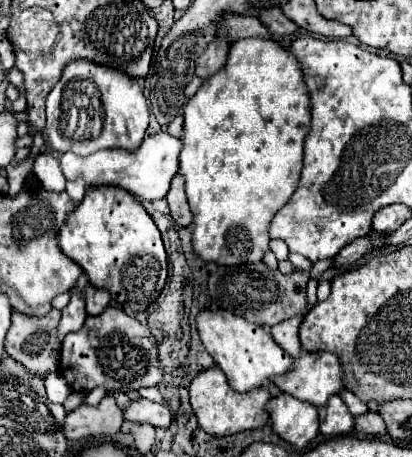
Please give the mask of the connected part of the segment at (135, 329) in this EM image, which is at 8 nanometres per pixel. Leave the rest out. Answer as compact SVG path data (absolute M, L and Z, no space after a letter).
M110 306L98 316L88 316L82 330L70 332L62 340L60 372L74 392L88 392L96 386L104 386L108 394L128 394L144 386L158 386L164 376L158 360L158 344L148 326L124 314L124 310Z

